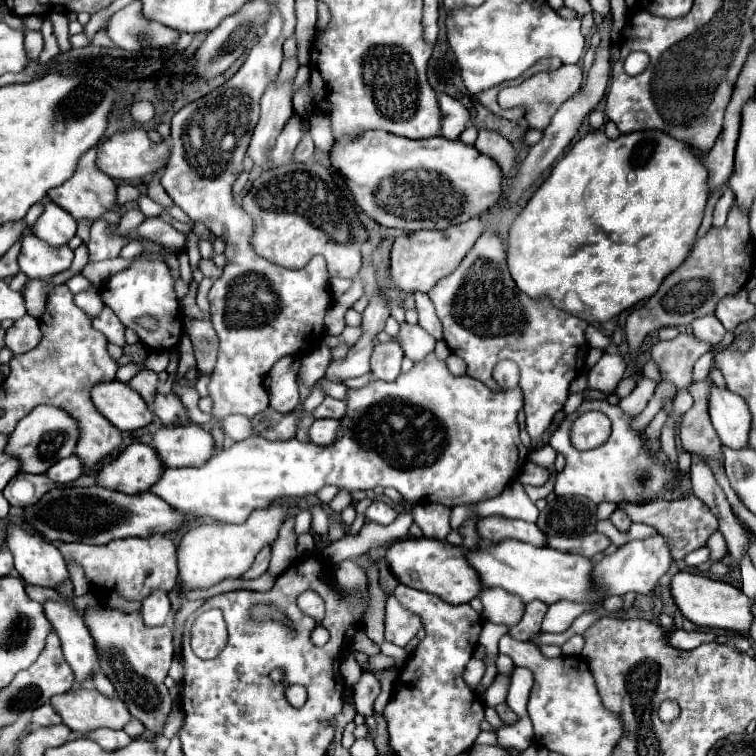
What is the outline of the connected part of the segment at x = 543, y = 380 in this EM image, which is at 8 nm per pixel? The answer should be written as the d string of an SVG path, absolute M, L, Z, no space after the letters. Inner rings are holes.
M486 231L480 235L480 239L474 243L470 253L462 259L458 269L440 279L432 289L430 289L430 299L436 307L436 315L442 323L444 331L444 341L448 349L462 357L466 361L466 375L474 377L482 383L486 383L494 392L499 391L499 387L492 379L492 369L498 361L502 359L512 359L520 367L520 389L524 391L524 413L526 413L526 431L532 441L538 441L542 433L550 427L554 413L560 411L566 403L568 397L568 385L570 381L578 375L578 371L584 367L584 359L590 351L584 331L588 327L586 321L568 315L566 311L560 311L556 307L550 307L548 299L534 301L520 293L520 289L514 285L508 267L506 267L506 253L502 247L502 241L494 231Z

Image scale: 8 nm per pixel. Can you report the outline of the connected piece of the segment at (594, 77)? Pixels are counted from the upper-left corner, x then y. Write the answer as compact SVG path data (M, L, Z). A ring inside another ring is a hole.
M608 13L608 15L604 17L604 21L598 25L598 31L600 31L602 41L600 41L600 45L598 45L598 49L596 49L594 65L592 65L590 71L586 73L586 83L582 85L582 89L580 89L576 95L572 95L568 101L564 101L564 103L560 105L560 109L558 109L556 115L552 117L552 123L544 129L542 139L540 139L536 145L530 147L526 159L524 159L522 165L520 165L518 177L516 177L514 185L512 185L512 193L508 195L508 201L510 201L510 203L516 203L516 199L530 187L530 183L534 183L534 181L542 175L542 171L546 171L548 167L552 167L552 163L562 155L562 151L568 147L568 143L570 143L570 141L574 139L574 135L578 133L578 127L582 125L584 117L586 117L588 113L592 113L594 107L596 107L596 105L600 103L600 99L604 97L606 85L608 85L608 77L610 77L610 45L612 45L610 27L612 27L612 13Z

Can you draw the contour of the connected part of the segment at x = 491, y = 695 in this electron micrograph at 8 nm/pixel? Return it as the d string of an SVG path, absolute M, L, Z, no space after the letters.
M497 673L493 683L482 695L484 704L487 707L494 707L506 701L511 675Z

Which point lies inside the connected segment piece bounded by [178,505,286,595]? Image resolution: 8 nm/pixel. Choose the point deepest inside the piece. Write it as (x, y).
(208, 553)

